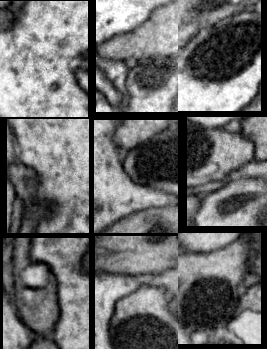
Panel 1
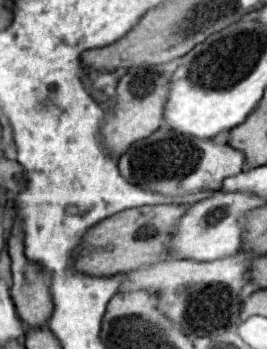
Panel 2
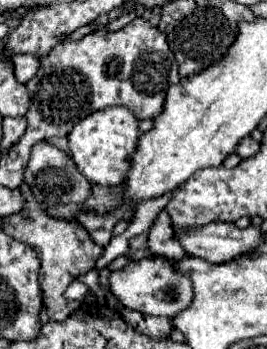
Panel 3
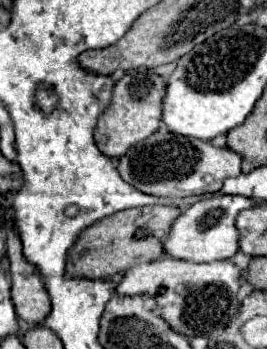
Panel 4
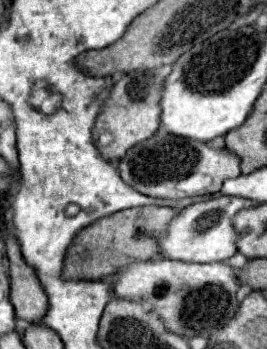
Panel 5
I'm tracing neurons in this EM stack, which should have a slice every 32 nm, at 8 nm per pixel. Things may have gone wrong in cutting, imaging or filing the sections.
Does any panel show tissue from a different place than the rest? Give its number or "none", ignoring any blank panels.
3

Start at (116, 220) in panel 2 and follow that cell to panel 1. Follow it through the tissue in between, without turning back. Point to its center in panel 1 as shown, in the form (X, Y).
(155, 240)

